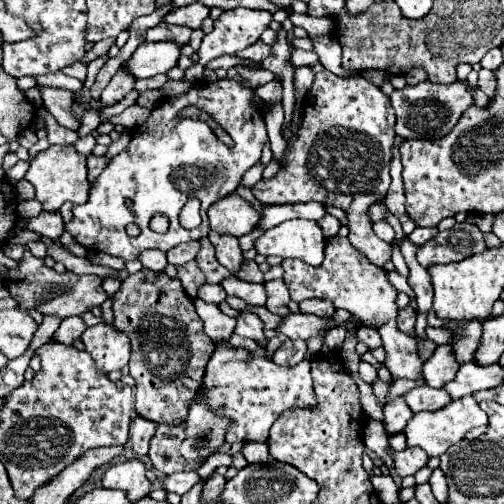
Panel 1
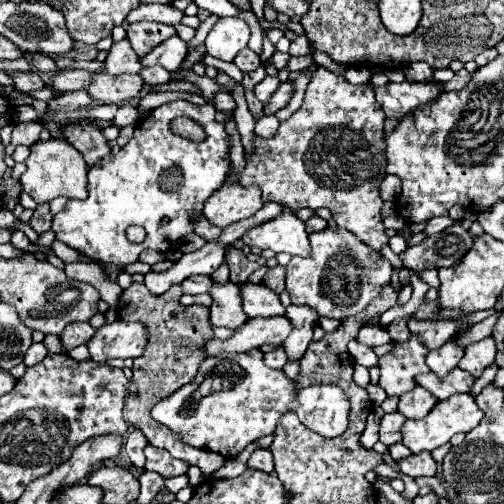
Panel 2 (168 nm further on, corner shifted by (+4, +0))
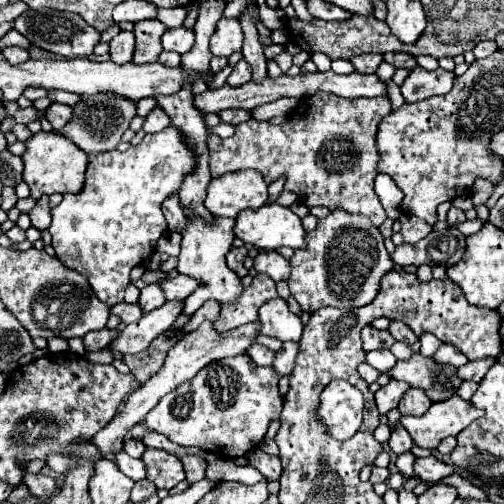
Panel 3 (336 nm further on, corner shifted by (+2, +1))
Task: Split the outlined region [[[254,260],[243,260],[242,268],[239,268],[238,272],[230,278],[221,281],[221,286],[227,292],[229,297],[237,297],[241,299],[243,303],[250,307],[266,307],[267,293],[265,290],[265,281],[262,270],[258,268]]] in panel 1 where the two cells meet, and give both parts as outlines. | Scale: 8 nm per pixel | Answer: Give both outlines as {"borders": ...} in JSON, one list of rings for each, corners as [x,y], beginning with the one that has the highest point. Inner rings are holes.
{"borders":[[[[244,259],[242,268],[239,268],[238,272],[235,273],[236,278],[246,282],[265,284],[262,270],[258,266],[259,264],[254,260]]],[[[233,275],[221,281],[229,297],[237,297],[250,307],[266,307],[267,293],[264,284],[239,280]]]]}

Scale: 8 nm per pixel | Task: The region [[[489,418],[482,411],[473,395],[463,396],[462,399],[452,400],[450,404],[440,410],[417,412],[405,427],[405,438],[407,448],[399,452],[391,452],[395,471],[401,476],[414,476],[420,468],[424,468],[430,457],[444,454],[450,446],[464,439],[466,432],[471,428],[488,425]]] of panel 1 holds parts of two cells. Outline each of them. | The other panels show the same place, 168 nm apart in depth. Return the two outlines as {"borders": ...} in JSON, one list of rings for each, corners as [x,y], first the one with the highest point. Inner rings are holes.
{"borders":[[[[473,395],[463,396],[462,399],[452,400],[450,404],[440,410],[417,412],[405,427],[406,445],[409,448],[422,448],[428,457],[444,454],[450,446],[457,444],[464,439],[466,432],[471,428],[488,425],[489,418],[486,412],[482,411]]],[[[409,448],[403,449],[399,452],[391,452],[393,455],[393,463],[395,471],[401,476],[414,476],[420,468],[424,468],[430,457],[423,451],[422,448]]]]}

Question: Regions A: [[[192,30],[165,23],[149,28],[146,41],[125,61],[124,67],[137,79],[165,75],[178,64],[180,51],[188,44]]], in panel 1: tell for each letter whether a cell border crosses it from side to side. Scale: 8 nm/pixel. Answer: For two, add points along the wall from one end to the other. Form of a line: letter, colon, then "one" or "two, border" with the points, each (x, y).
A: two, border (146, 41), (168, 40), (182, 45)

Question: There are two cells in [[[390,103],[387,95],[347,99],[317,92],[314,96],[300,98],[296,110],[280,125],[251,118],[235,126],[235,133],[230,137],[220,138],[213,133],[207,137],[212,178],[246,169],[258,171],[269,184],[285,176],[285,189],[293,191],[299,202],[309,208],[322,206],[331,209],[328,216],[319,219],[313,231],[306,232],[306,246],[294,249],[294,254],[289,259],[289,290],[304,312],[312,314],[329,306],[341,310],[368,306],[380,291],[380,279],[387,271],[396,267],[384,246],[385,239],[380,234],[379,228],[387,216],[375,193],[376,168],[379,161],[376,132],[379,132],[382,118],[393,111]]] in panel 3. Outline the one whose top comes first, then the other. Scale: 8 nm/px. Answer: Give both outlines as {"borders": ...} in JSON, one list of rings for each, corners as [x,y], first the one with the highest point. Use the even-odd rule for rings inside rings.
{"borders":[[[[317,92],[314,96],[300,98],[293,114],[280,125],[251,118],[235,126],[235,133],[227,138],[210,133],[207,137],[209,168],[212,178],[223,177],[227,173],[253,169],[273,183],[285,176],[285,189],[298,196],[298,201],[307,207],[322,206],[334,210],[346,210],[368,218],[375,227],[381,227],[387,219],[386,212],[375,193],[375,177],[379,156],[376,147],[376,132],[385,115],[392,110],[387,95],[372,98],[347,99],[337,95]]],[[[330,210],[313,231],[306,232],[304,240],[306,246],[294,249],[289,259],[291,273],[287,282],[301,310],[310,314],[329,306],[341,310],[368,306],[380,291],[380,279],[396,267],[386,251],[379,227],[361,214]]]]}

